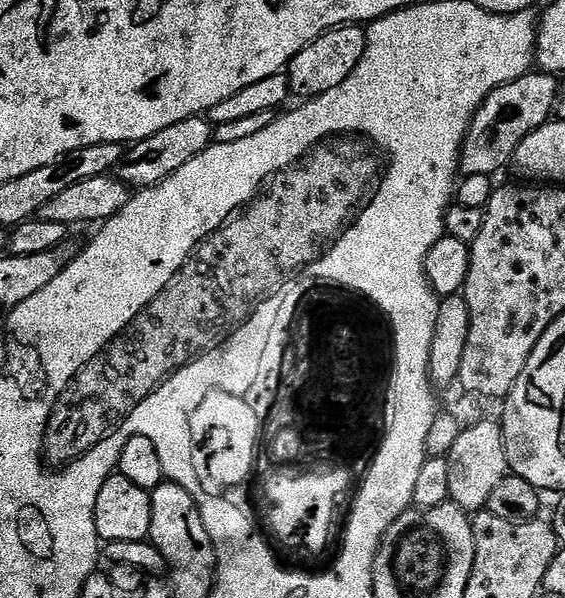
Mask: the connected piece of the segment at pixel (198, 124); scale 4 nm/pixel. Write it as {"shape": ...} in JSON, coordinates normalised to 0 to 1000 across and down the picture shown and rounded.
{"shape":[[[350,194],[317,201],[317,207],[303,207],[303,214],[288,214],[288,221],[274,221],[274,227],[260,227],[260,234],[234,239],[204,286],[205,296],[230,314],[255,314],[281,308],[296,301],[296,294],[317,288],[317,281],[324,281],[331,268],[345,268],[345,261],[352,261],[375,244],[379,216],[368,196]]]}

